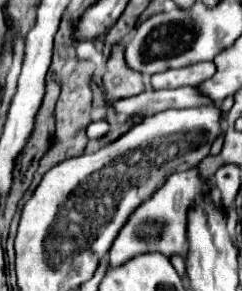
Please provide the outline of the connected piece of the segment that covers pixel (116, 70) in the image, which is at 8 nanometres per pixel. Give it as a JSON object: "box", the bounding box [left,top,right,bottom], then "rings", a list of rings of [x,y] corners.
{"box":[103,45,145,101],"rings":[[[115,45],[107,61],[107,71],[103,75],[103,89],[111,101],[133,97],[145,91],[139,73],[123,65],[123,45]]]}

